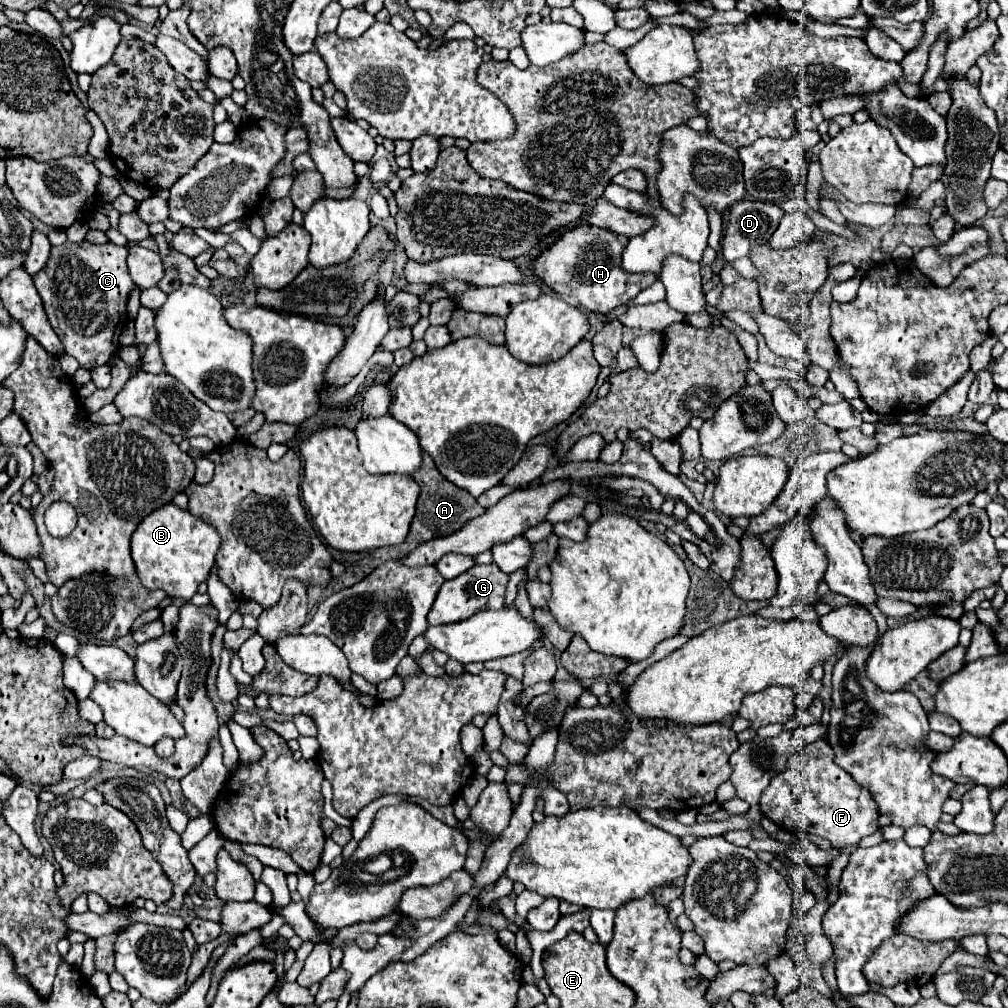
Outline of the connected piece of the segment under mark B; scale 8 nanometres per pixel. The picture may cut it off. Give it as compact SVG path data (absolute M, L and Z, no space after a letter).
M166 504L154 514L148 514L138 524L138 530L134 530L130 540L132 560L142 586L146 590L164 590L166 596L180 596L186 600L196 594L200 582L208 580L218 548L218 532L210 524L194 518L190 512L180 510L174 504Z

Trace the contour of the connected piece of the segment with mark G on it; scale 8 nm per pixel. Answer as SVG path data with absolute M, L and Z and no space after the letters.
M472 566L470 570L466 570L464 574L446 580L444 586L438 590L438 596L434 600L434 606L428 614L428 624L430 626L438 626L438 624L452 624L452 622L462 622L466 618L470 618L472 614L492 608L498 610L504 606L504 592L506 592L506 582L508 582L508 574L500 572L498 566Z

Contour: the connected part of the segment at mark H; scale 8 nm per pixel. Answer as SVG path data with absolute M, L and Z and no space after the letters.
M580 224L576 228L566 230L550 248L546 248L530 264L530 270L554 292L574 300L584 310L608 314L614 308L628 304L644 288L648 288L657 280L652 273L622 272L622 250L626 244L626 236L590 224Z

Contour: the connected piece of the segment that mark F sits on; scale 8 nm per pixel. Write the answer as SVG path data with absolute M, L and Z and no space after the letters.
M818 740L804 750L806 756L792 756L786 770L770 780L770 786L760 798L760 812L778 828L796 834L816 834L826 838L836 848L858 846L858 842L878 830L878 806L870 792L858 786L834 762L834 750L824 740Z

